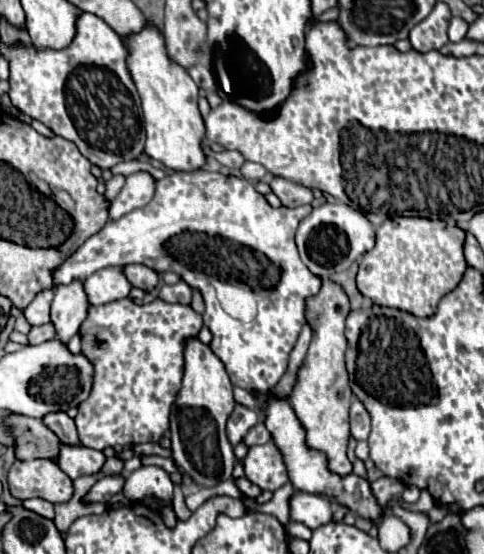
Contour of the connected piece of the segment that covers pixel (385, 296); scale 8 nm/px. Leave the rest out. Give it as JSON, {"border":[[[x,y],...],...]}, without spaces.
{"border":[[[392,217],[376,231],[376,245],[360,263],[358,289],[376,305],[396,307],[416,317],[436,313],[436,303],[448,295],[464,277],[466,233],[442,219]]]}

